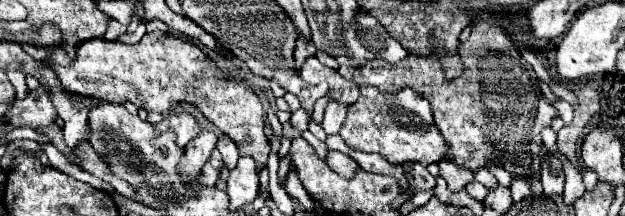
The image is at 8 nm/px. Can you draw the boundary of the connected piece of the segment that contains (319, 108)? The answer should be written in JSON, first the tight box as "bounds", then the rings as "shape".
{"bounds":[311,92,331,124],"shape":[[[329,92],[325,96],[317,100],[316,104],[314,105],[313,114],[311,116],[313,121],[319,124],[322,123],[326,106],[330,101],[331,101],[331,97]]]}

